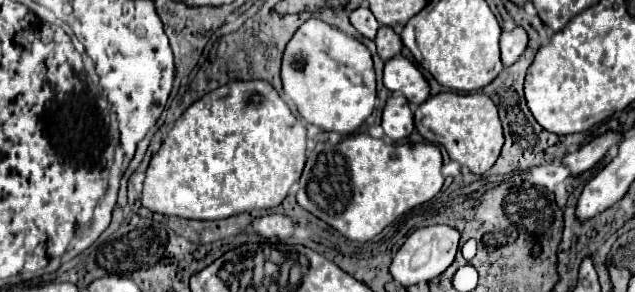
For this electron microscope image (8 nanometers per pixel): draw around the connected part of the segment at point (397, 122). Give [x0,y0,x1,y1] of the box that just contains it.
[381,95,413,141]

